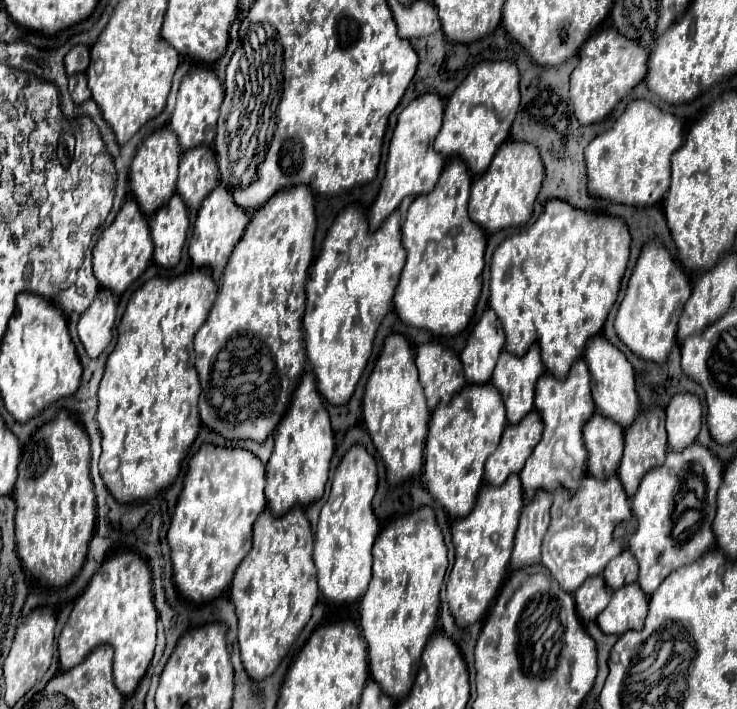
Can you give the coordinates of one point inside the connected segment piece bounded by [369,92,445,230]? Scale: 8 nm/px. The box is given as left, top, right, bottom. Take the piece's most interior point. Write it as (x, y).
(413, 167)

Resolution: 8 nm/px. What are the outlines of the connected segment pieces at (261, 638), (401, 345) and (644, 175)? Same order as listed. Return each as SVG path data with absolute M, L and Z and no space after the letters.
M295 506L279 518L265 508L255 520L253 548L239 564L231 582L231 602L239 618L241 660L253 680L263 680L273 674L311 618L319 598L311 550L313 532L303 508Z
M391 334L383 342L363 394L363 420L367 432L387 466L391 484L417 476L423 466L423 446L429 426L429 408L415 368L415 352L403 334Z
M631 100L625 112L615 120L615 124L593 138L585 148L585 166L587 166L587 186L589 194L607 198L611 202L627 204L627 206L653 206L657 204L669 190L671 178L671 154L683 144L685 126L675 114L663 112L647 100Z

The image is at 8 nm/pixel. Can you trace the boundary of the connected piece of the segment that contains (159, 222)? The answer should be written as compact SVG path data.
M175 194L161 210L157 210L157 214L153 214L149 228L155 244L153 260L165 268L173 268L181 258L189 228L187 208L179 194Z

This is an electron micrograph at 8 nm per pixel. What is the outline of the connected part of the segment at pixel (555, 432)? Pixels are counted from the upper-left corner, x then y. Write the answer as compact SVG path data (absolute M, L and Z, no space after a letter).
M577 360L565 378L555 378L553 374L545 372L537 380L535 410L539 410L539 414L543 416L545 432L543 432L541 442L529 456L525 468L519 472L523 490L531 496L539 488L553 490L553 488L565 486L569 490L575 490L579 486L581 476L585 476L587 472L585 468L587 452L581 440L581 426L595 412L595 404L593 404L591 388L589 388L589 370L587 370L585 360Z

